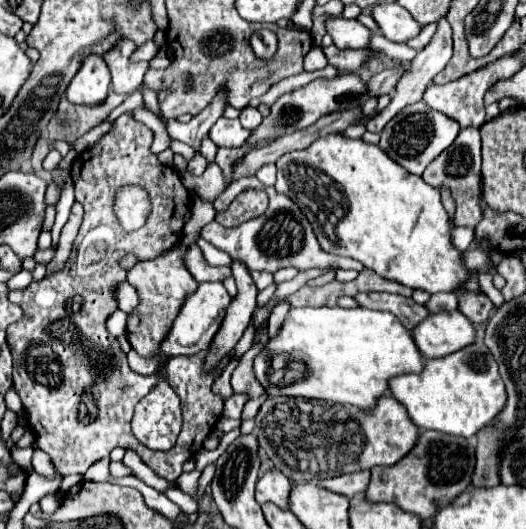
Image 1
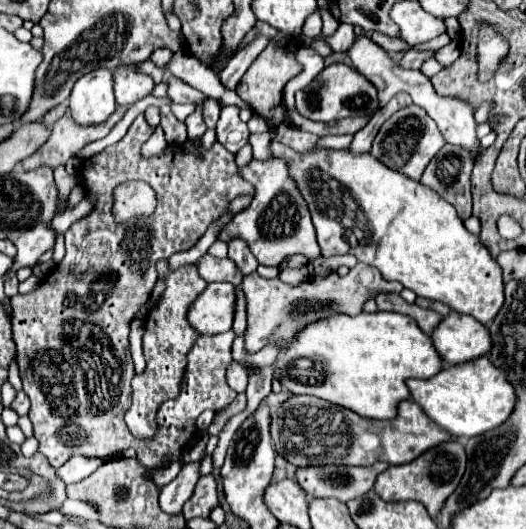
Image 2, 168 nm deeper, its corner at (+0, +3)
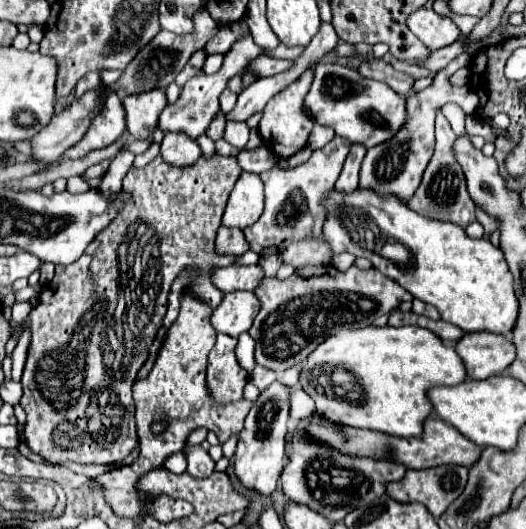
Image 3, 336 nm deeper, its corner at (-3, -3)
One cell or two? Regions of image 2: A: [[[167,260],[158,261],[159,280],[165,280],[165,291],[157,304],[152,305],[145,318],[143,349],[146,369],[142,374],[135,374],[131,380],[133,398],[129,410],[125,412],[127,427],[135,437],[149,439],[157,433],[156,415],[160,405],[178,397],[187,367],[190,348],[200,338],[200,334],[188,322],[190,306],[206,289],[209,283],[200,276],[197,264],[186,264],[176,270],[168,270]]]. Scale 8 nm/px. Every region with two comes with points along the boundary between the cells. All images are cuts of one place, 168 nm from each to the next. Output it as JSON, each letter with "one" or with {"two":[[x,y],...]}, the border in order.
{"A":"one"}

